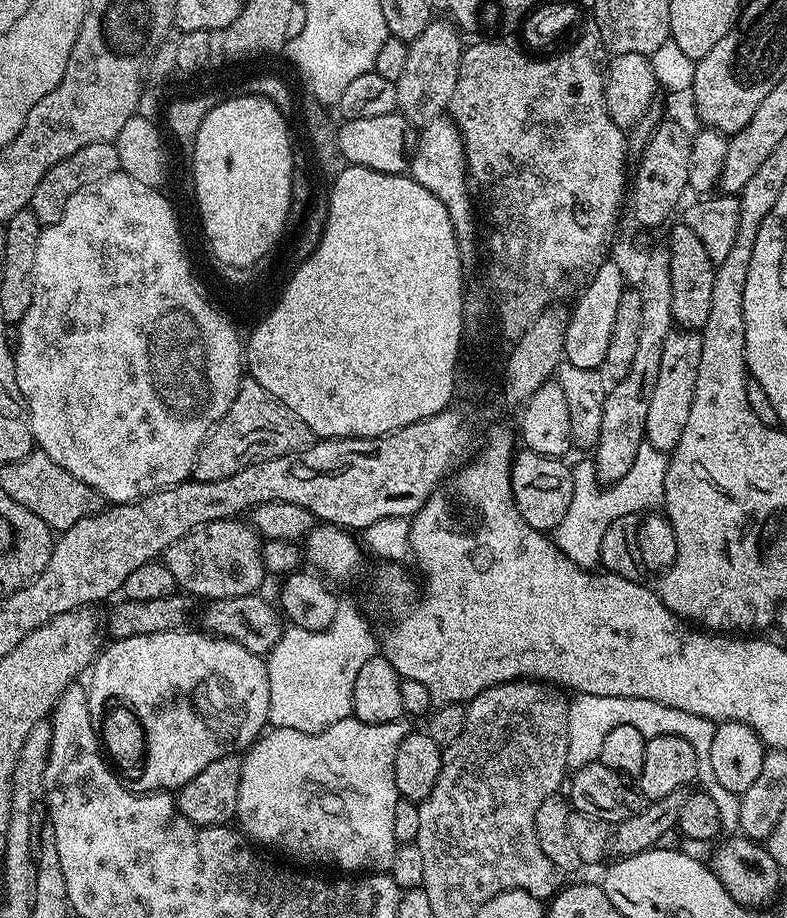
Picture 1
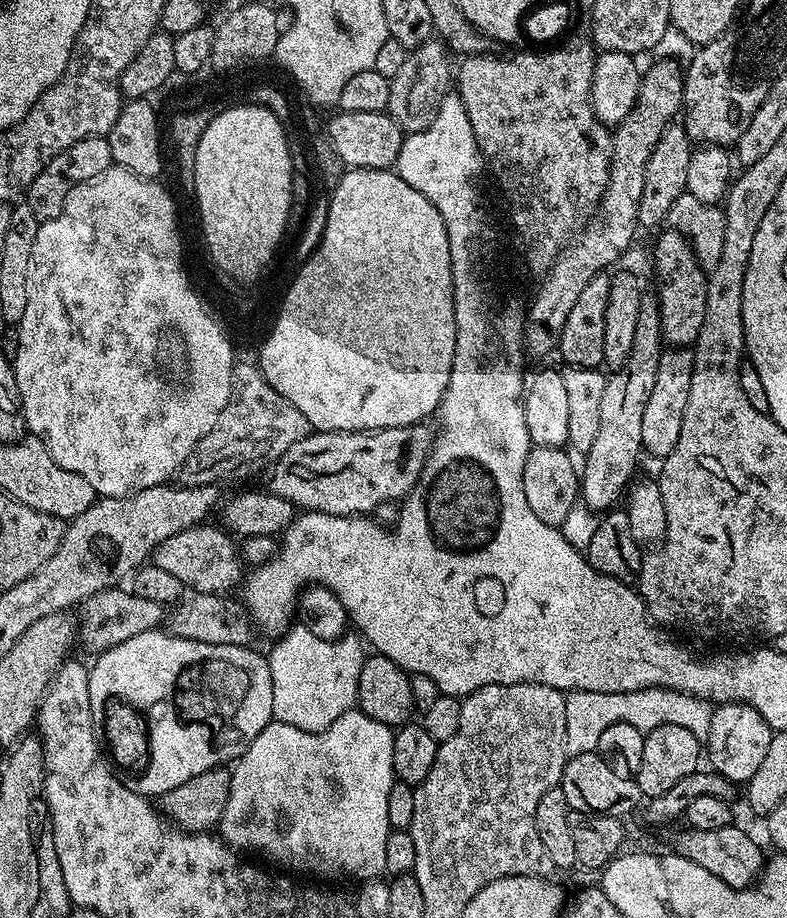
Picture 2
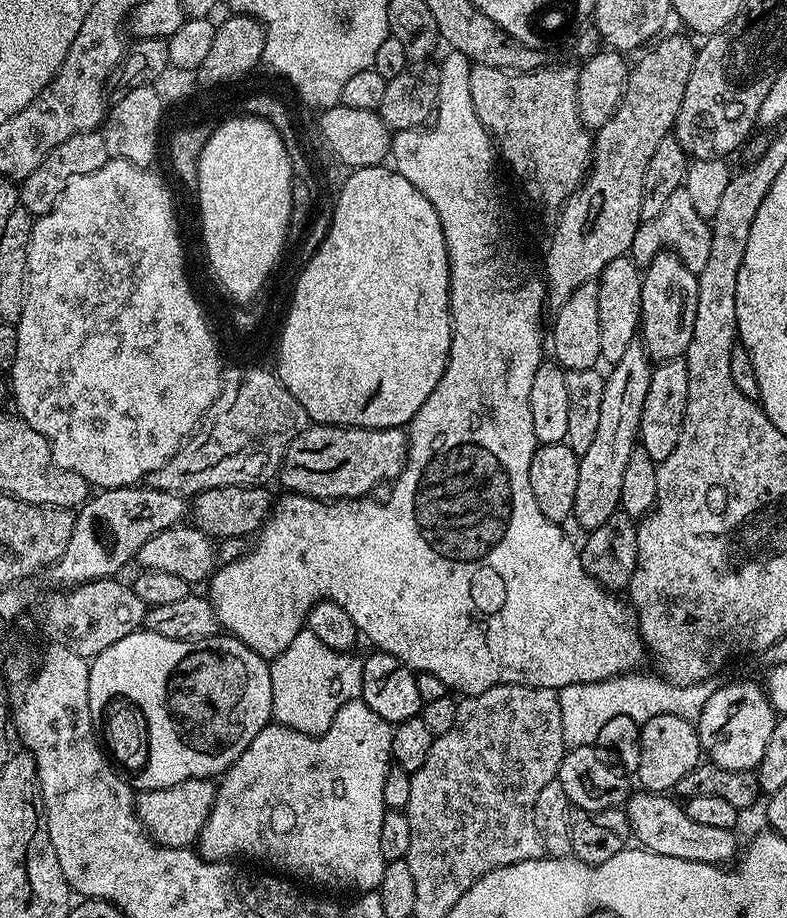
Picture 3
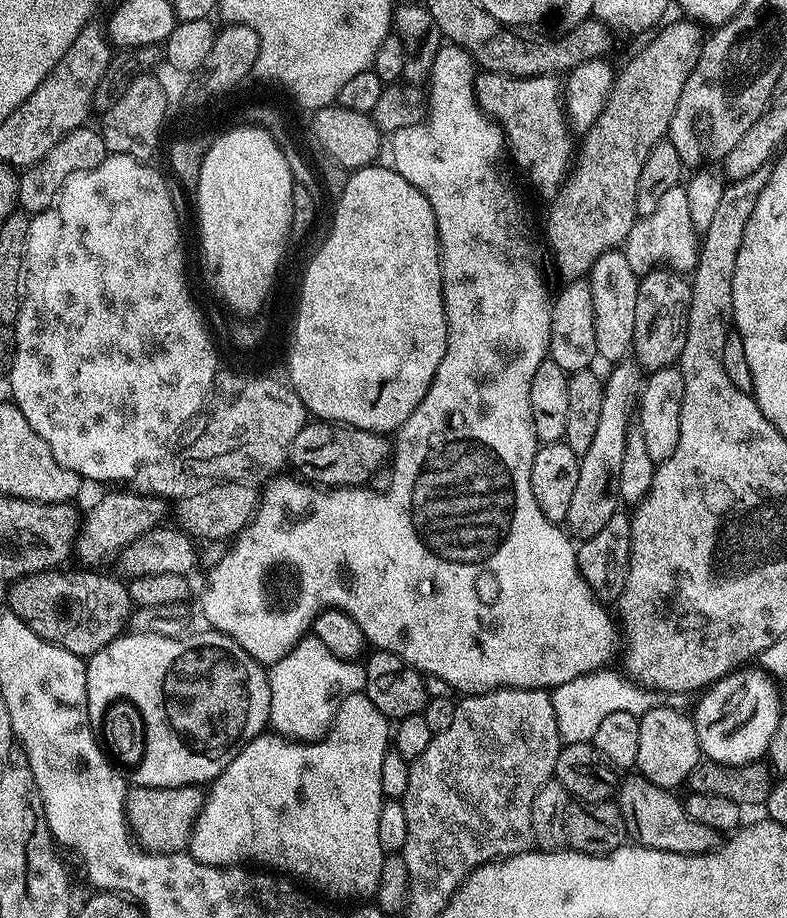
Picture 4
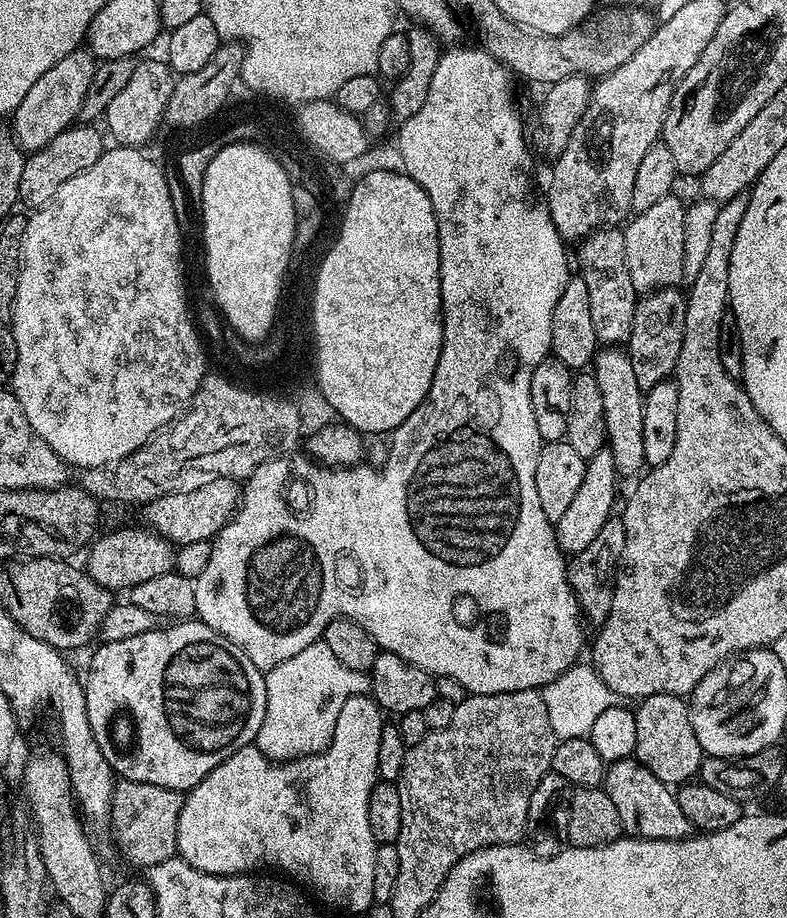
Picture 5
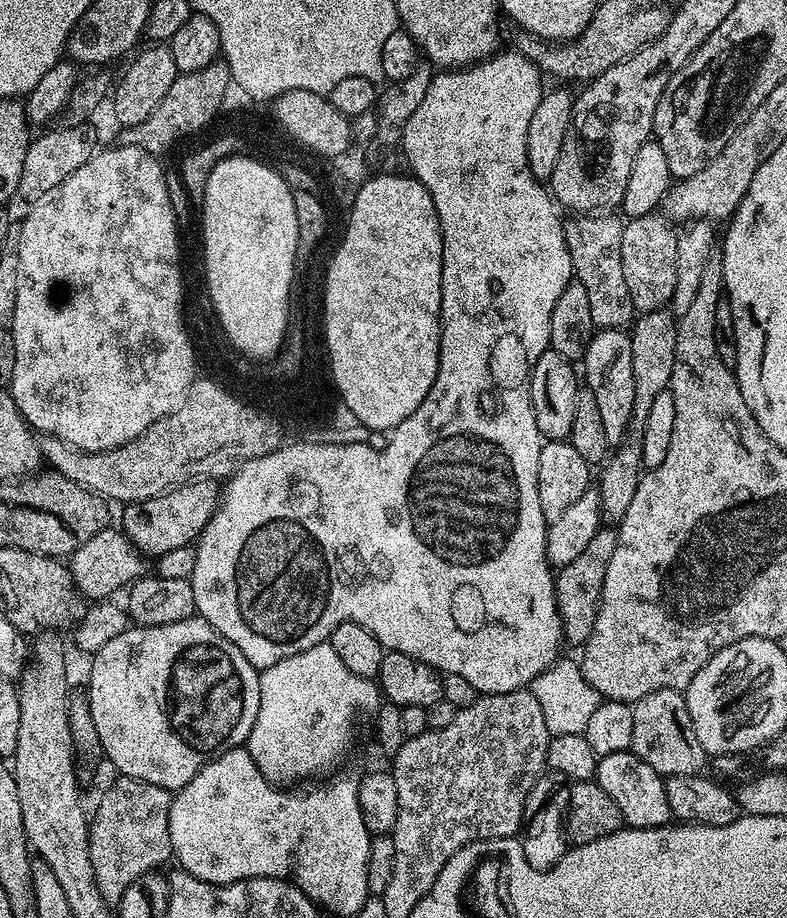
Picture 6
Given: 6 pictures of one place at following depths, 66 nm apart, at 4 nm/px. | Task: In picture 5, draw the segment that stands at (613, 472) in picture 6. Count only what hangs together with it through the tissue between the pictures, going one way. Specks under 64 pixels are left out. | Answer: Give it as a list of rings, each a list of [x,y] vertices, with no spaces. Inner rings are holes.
[[[679,287],[659,288],[657,292],[641,295],[636,301],[634,326],[626,351],[630,366],[634,366],[634,382],[644,392],[648,392],[658,382],[669,379],[676,371],[678,353],[682,350],[682,334],[686,330],[687,295]]]

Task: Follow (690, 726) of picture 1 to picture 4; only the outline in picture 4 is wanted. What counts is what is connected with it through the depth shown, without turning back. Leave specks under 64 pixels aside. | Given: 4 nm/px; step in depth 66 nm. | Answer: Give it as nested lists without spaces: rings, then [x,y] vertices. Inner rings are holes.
[[[608,671],[587,672],[578,678],[570,678],[570,682],[562,682],[562,686],[551,689],[554,718],[558,722],[558,734],[564,744],[591,742],[600,723],[610,714],[621,712],[641,717],[654,706],[652,700],[654,696],[649,689],[641,688],[639,684],[625,678],[619,671],[618,673]]]

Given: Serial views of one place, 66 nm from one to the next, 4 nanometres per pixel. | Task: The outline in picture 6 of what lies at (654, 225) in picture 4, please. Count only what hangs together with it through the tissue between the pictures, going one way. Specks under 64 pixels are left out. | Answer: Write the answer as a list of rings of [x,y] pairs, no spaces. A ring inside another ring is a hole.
[[[663,215],[634,216],[622,230],[622,278],[630,290],[630,302],[637,313],[653,312],[671,305],[678,274],[677,229]]]

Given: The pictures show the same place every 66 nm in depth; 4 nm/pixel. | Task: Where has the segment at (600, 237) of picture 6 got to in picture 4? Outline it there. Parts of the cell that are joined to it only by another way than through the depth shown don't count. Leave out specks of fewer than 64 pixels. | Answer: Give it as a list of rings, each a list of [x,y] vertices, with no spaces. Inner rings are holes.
[[[622,250],[603,252],[597,257],[586,277],[590,294],[594,294],[594,342],[596,355],[601,361],[620,362],[632,352],[634,342],[634,305],[638,303],[637,274],[630,270]]]

